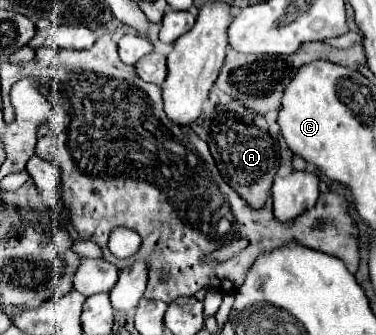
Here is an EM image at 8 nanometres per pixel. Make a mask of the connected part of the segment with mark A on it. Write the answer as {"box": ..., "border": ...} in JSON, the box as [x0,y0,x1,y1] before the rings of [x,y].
{"box":[202,106,278,208],"border":[[[244,106],[238,108],[238,112],[226,110],[226,108],[216,108],[210,116],[204,118],[202,124],[206,132],[206,142],[210,146],[210,152],[216,160],[216,166],[226,182],[252,206],[252,208],[262,208],[276,170],[278,170],[278,142],[270,136],[268,122],[264,114],[258,114],[254,110],[246,110]]]}

